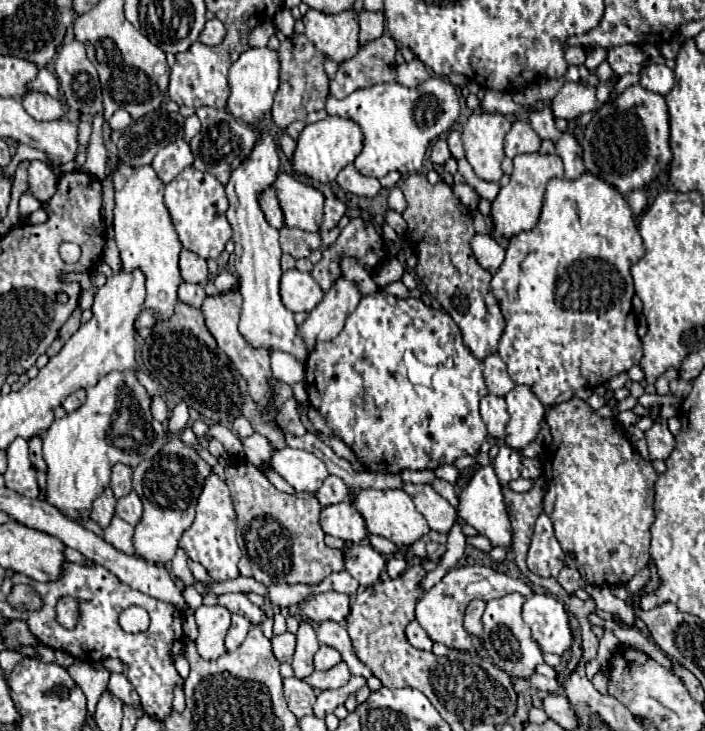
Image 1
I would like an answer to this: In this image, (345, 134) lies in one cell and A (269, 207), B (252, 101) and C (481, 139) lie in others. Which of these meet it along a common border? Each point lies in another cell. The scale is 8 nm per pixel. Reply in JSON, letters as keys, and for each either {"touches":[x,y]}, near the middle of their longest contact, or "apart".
{"A":"apart","B":"apart","C":"apart"}

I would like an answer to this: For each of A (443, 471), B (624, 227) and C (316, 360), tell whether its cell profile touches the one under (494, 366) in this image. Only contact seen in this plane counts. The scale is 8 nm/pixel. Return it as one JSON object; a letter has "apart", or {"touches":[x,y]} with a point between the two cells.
{"A":"apart","B":{"touches":[506,368]},"C":{"touches":[483,378]}}

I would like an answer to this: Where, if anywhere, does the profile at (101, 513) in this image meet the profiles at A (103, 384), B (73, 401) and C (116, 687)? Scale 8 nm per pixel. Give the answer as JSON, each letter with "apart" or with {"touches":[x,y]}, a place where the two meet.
{"A":{"touches":[95,498]},"B":"apart","C":"apart"}

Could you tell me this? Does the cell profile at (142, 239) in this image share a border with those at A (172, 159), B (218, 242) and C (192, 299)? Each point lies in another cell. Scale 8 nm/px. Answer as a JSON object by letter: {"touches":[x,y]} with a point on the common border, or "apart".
{"A":{"touches":[157,174]},"B":{"touches":[171,218]},"C":{"touches":[177,290]}}

